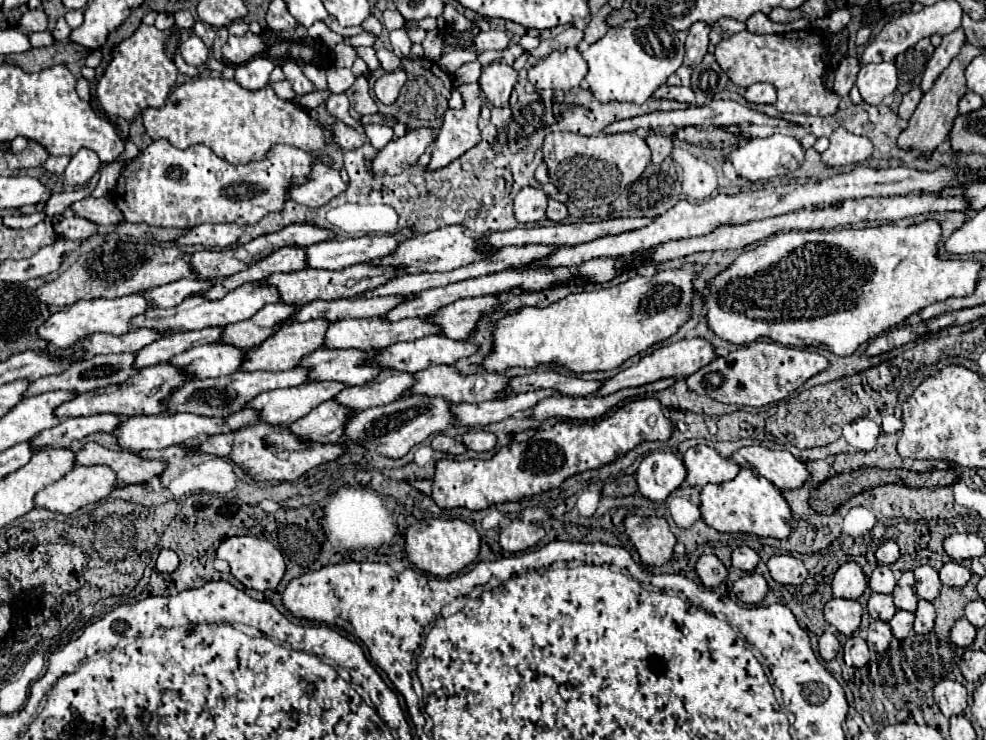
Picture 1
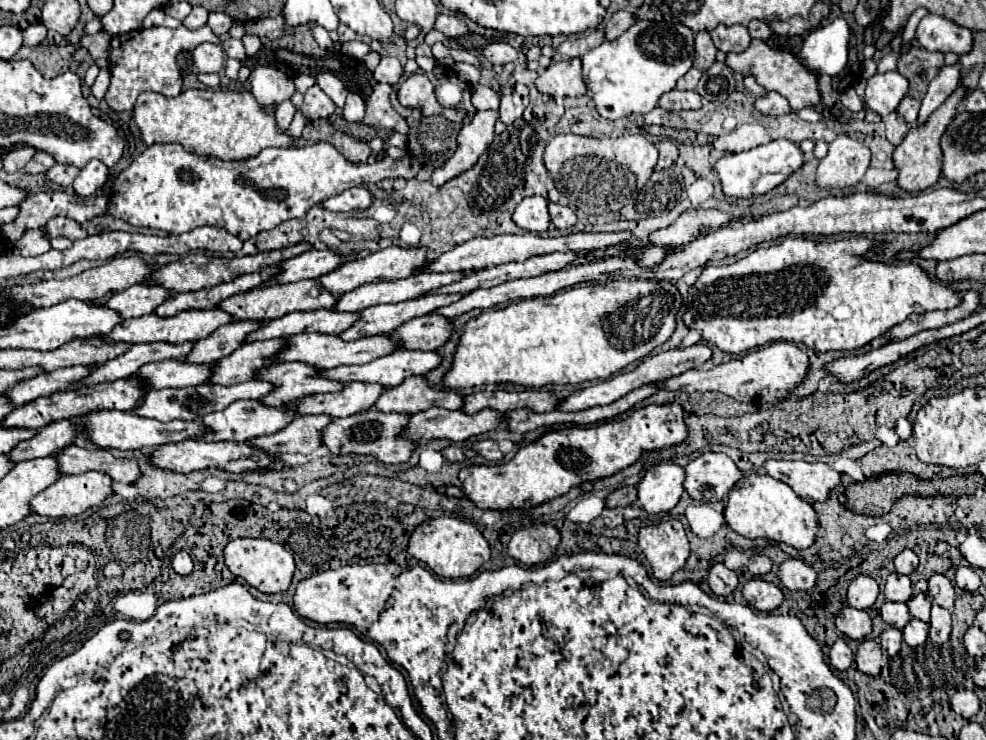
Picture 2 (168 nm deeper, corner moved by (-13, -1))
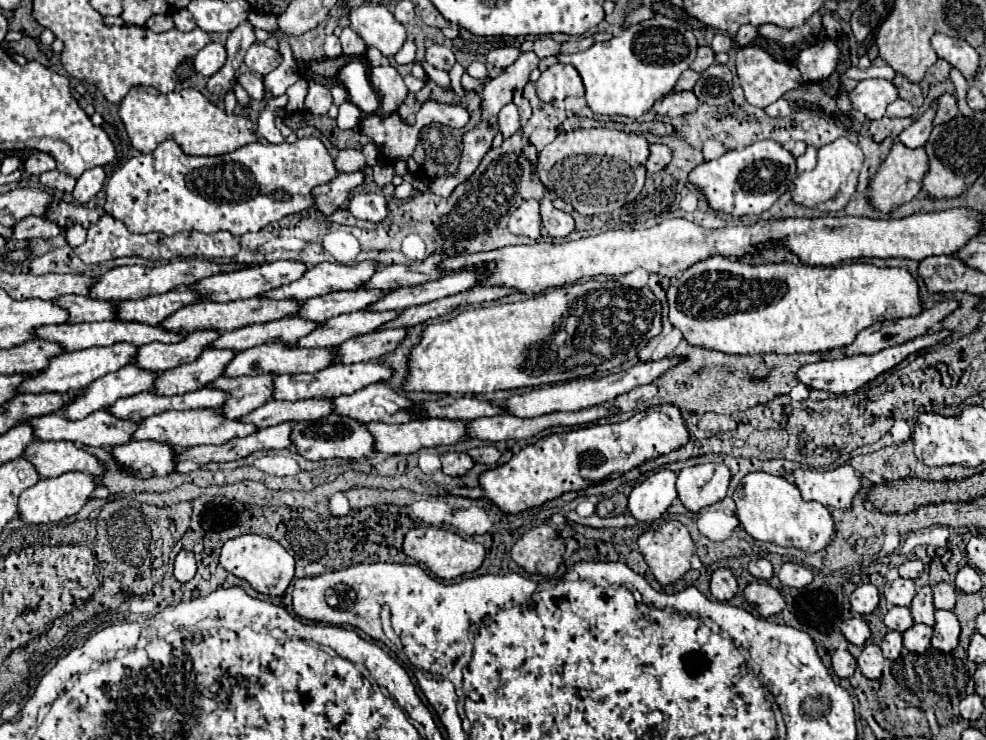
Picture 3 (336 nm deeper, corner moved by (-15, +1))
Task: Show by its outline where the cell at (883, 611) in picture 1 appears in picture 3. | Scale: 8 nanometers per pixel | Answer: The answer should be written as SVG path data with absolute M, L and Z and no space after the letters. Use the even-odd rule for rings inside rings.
M890 607L884 617L884 623L888 629L898 631L898 633L904 633L906 629L910 629L914 625L908 607Z

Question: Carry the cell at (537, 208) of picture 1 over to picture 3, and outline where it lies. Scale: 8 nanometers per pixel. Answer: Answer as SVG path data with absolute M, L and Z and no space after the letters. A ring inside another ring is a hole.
M530 199L524 201L512 215L510 215L510 223L508 223L508 231L512 231L514 235L524 235L530 239L538 239L540 237L540 207L538 201Z

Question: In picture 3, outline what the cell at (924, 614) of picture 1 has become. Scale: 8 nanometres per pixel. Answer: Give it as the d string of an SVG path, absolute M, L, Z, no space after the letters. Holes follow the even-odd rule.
M936 611L936 625L934 625L934 637L932 637L932 647L950 653L958 645L960 637L960 623L952 611Z

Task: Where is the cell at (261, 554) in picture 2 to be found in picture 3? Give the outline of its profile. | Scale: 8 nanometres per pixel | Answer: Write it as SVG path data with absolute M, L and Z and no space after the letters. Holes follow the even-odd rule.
M240 535L236 539L226 541L220 551L220 565L228 573L248 581L248 585L254 591L266 593L272 597L282 595L294 577L294 557L274 539L260 537L260 535Z

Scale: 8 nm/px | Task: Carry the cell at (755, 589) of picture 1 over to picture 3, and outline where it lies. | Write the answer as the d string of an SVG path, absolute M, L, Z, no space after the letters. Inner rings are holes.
M766 581L750 583L744 589L744 599L758 611L760 617L778 615L786 607L786 601L784 601L782 593L774 587L770 587Z

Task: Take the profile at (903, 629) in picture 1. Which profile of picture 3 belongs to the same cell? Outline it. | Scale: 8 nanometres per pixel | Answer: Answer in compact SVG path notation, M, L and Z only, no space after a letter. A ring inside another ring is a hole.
M912 625L904 633L904 647L912 653L924 653L930 647L930 637L932 637L932 627L928 625Z

